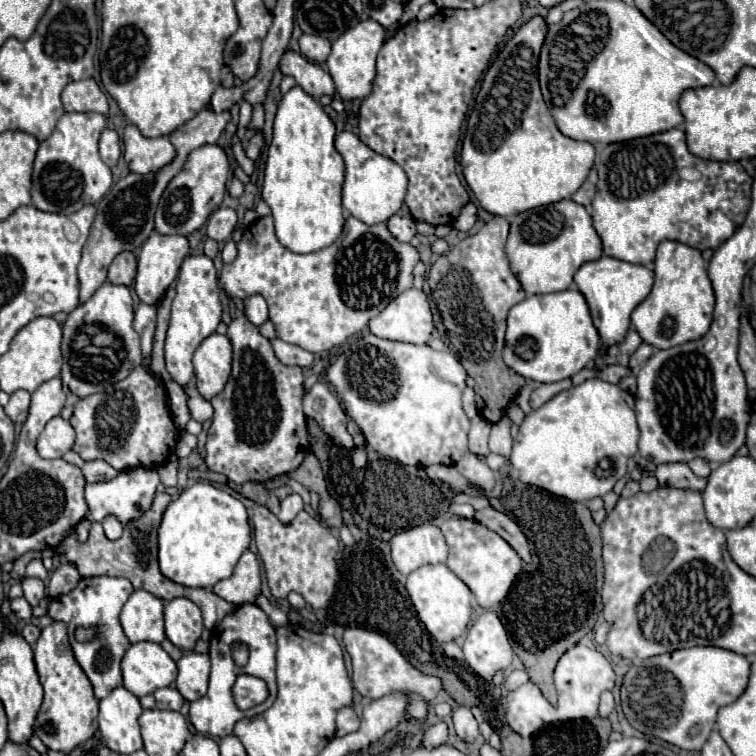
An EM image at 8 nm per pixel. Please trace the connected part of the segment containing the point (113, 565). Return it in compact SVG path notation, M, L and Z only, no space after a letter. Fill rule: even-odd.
M158 492L152 508L148 508L148 512L144 512L140 518L130 520L124 526L124 534L118 540L108 540L104 530L102 530L102 524L92 524L90 538L86 544L78 544L76 534L68 534L64 538L64 542L58 546L60 560L74 562L78 566L80 576L84 576L84 578L88 578L88 576L128 578L136 590L146 590L146 592L154 594L156 598L162 598L164 602L178 598L178 596L184 596L184 586L168 580L160 572L158 558L156 558L158 556L158 526L162 522L162 514L164 514L168 502L170 502L170 496L166 492Z

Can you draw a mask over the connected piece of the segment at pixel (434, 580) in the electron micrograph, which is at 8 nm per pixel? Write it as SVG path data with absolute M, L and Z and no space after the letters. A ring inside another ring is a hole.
M446 564L422 566L416 572L408 574L406 590L416 608L418 618L422 620L422 624L438 644L452 642L464 634L472 616L472 606L470 606L472 592Z

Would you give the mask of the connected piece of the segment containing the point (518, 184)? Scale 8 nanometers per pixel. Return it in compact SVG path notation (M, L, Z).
M534 16L522 24L490 64L462 142L462 174L478 204L490 214L510 216L570 198L594 164L594 146L564 136L544 104L538 86L538 54L546 22Z

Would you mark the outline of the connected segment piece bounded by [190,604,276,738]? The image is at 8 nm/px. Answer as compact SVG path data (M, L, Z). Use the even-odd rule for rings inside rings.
M244 604L244 606L236 608L232 614L228 614L212 630L212 638L210 638L210 660L212 660L212 672L210 672L208 692L200 700L190 702L190 722L202 734L224 738L224 736L232 734L232 728L234 728L234 724L238 720L262 714L276 700L276 632L274 632L272 624L268 622L268 616L264 614L264 610L258 608L256 604ZM236 642L242 642L242 644L248 646L248 664L242 666L242 668L236 666L234 660L232 660L232 644L236 644ZM244 670L246 670L246 674L252 674L252 676L258 676L258 678L266 680L268 690L270 690L268 700L264 704L252 708L252 710L238 710L236 704L234 704L234 698L232 698L234 680Z

